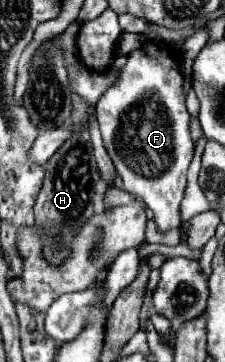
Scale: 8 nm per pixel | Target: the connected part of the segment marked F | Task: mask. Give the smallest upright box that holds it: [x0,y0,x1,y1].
[98,43,194,231]

